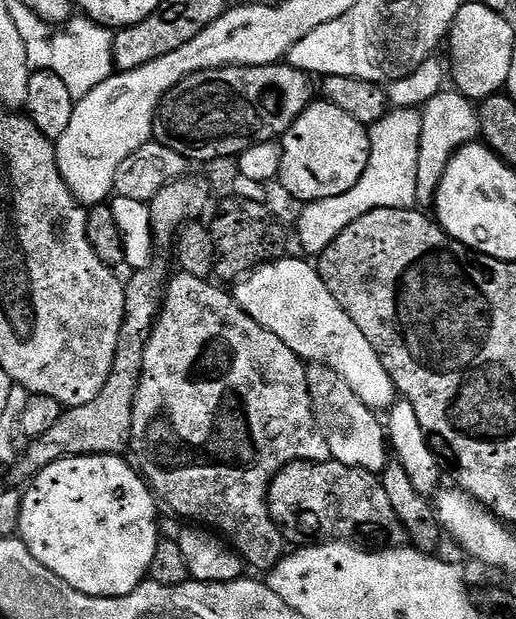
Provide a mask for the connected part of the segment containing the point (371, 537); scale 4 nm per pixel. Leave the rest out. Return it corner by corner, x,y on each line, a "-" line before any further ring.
332,458
320,462
297,460
294,464
280,468
269,484
269,513
281,529
281,536
293,546
349,542
356,538
366,549
384,550
400,548
407,540
403,522
399,522
399,514
395,514
395,509
388,500
387,490
383,490
380,475
355,466
343,466

